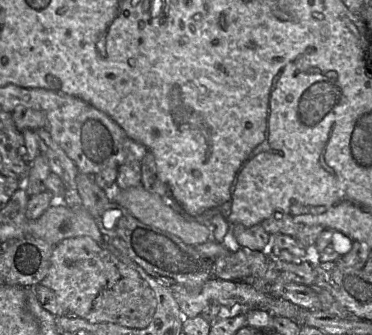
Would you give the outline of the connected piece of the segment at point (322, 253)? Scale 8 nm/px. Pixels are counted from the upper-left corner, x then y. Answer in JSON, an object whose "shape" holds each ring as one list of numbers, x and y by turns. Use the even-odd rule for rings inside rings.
{"shape":[[324,229,316,239,313,246,306,248,308,252,308,262,312,264,335,264,336,261,344,254,350,251,352,241,339,231],[334,243,341,249,346,248,342,252,335,249]]}

